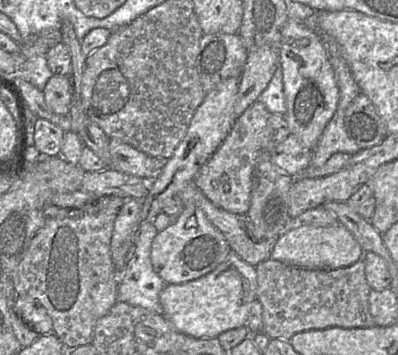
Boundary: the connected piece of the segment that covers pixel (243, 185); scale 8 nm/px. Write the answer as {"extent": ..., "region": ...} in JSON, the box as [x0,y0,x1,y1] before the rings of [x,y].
{"extent":[194,100,276,215],"region":[[[256,100],[234,122],[228,136],[202,165],[194,178],[196,187],[218,208],[236,215],[247,214],[250,208],[252,171],[257,158],[270,153],[276,145],[270,139],[269,111]]]}

